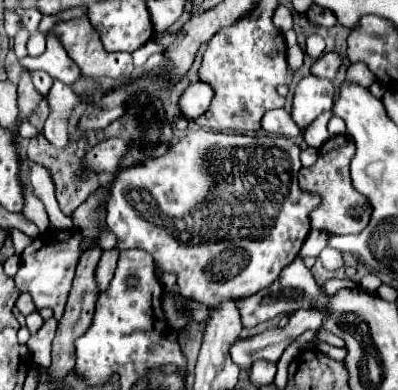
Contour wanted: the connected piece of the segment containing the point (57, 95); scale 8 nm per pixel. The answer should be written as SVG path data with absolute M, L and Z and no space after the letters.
M55 79L47 101L50 114L44 124L44 135L55 147L65 147L69 139L69 119L81 98L71 91L69 85Z

